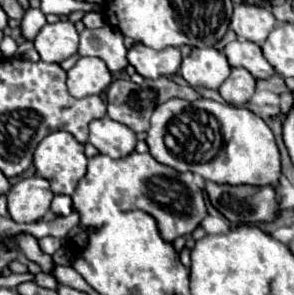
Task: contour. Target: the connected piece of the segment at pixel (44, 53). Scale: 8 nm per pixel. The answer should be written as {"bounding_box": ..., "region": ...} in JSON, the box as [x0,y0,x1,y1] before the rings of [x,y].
{"bounding_box":[33,20,79,62],"region":[[[59,20],[55,24],[45,24],[33,42],[43,62],[63,62],[77,54],[79,34],[69,20]]]}

